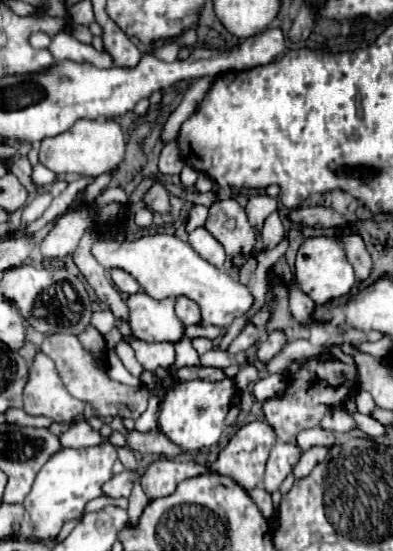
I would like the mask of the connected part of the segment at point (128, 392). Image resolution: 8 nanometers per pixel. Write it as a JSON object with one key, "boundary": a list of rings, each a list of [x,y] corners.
{"boundary":[[[73,334],[47,336],[41,344],[41,352],[47,354],[55,362],[55,366],[59,370],[59,376],[63,378],[63,384],[67,386],[67,392],[73,398],[79,398],[79,400],[91,404],[99,418],[121,416],[121,418],[137,420],[147,410],[147,402],[149,402],[147,388],[145,386],[139,386],[139,388],[125,386],[125,384],[109,378],[105,368],[97,366],[95,354],[91,350],[85,350],[77,336],[73,336]]]}

